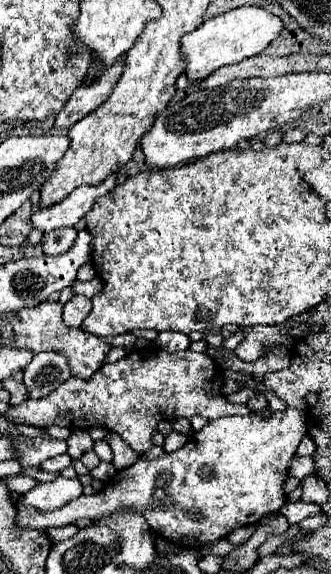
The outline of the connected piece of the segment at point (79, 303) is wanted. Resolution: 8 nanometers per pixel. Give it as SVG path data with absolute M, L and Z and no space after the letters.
M76 294L70 302L64 304L64 312L62 312L64 324L70 328L80 328L82 320L90 314L90 310L92 310L92 300Z

